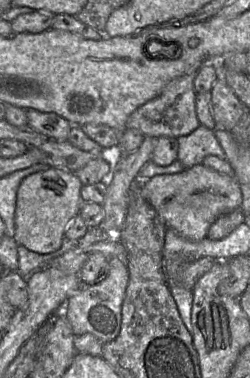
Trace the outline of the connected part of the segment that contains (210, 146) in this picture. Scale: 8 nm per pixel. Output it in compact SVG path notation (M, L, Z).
M202 124L190 134L178 137L177 141L177 161L181 162L185 169L202 164L207 155L226 159L214 130Z

